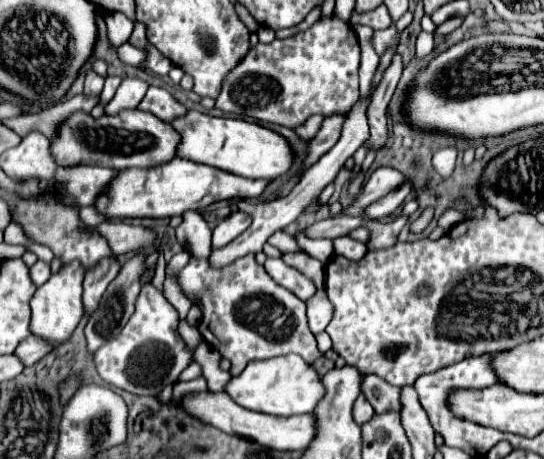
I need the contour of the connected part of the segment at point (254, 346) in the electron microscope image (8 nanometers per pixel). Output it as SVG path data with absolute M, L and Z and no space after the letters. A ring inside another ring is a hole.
M244 255L240 261L224 269L212 269L208 259L190 257L184 269L174 275L178 287L194 305L200 307L200 333L218 353L232 361L232 375L238 375L250 361L270 359L276 355L296 353L306 363L322 357L314 335L308 329L306 305L294 293L276 285L272 277L256 263L254 255Z

